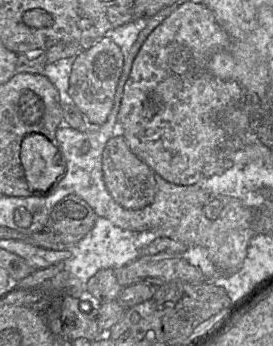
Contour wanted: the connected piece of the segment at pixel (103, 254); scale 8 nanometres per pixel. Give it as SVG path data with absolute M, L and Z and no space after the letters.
M97 216L92 229L68 248L71 256L63 261L68 278L66 288L60 289L79 298L86 290L87 281L100 269L117 269L125 266L138 258L140 250L147 244L149 243L146 234L121 229L108 219Z

